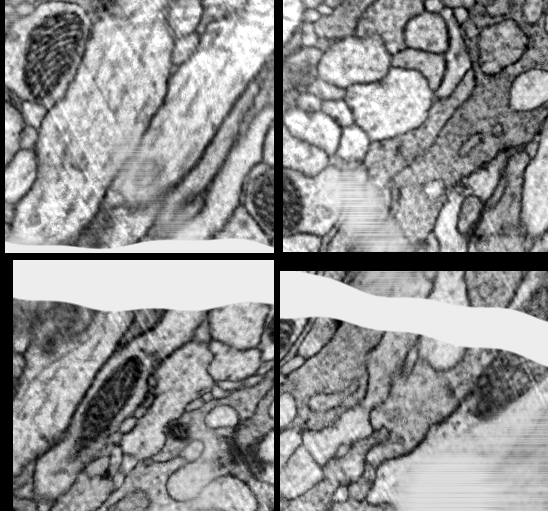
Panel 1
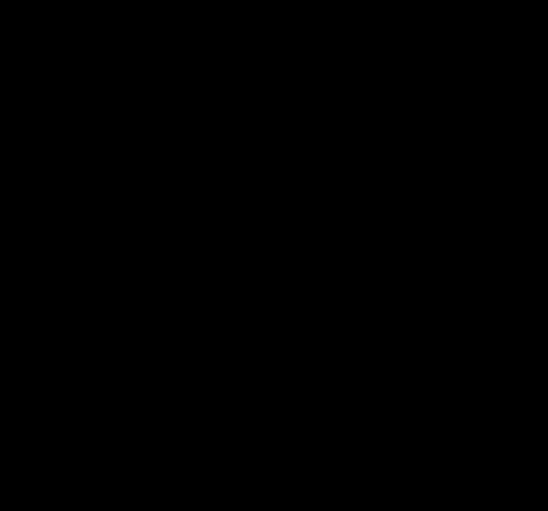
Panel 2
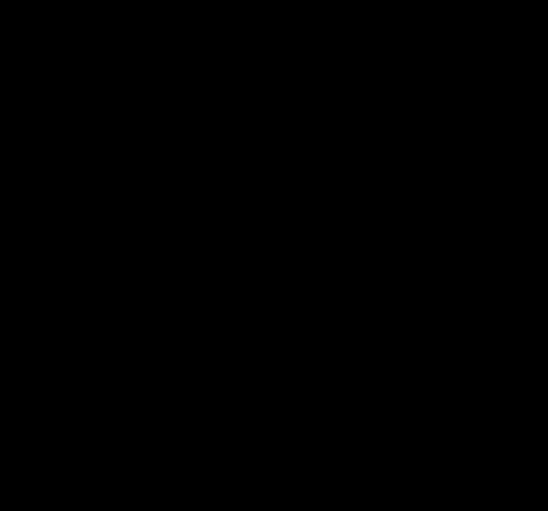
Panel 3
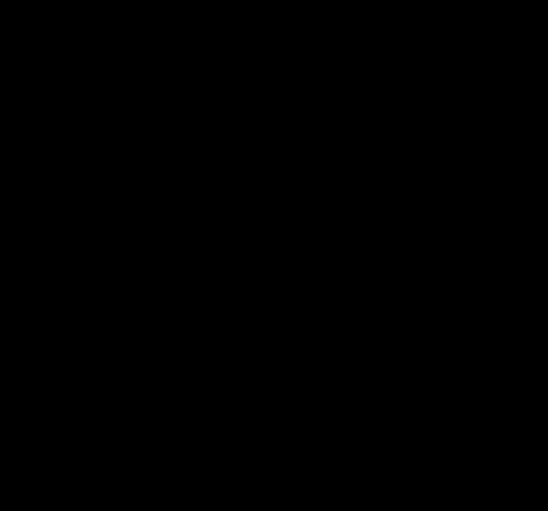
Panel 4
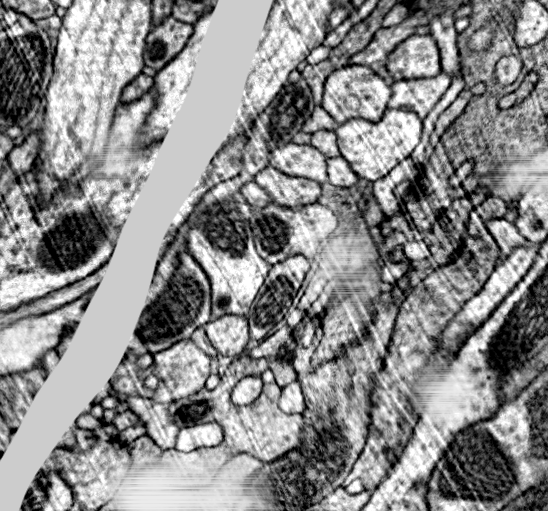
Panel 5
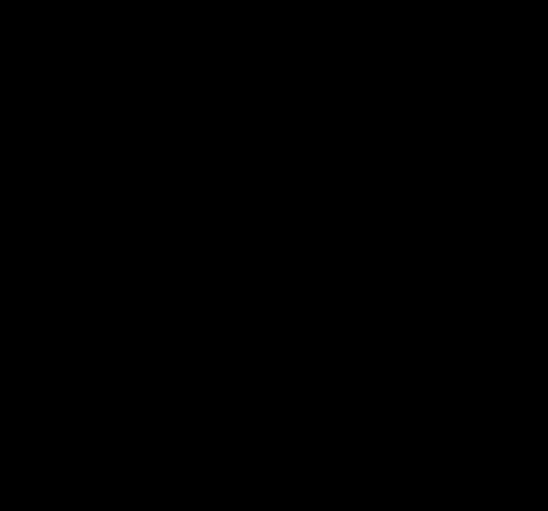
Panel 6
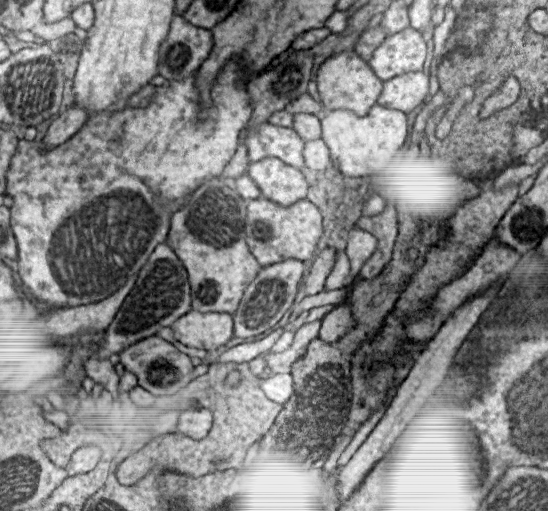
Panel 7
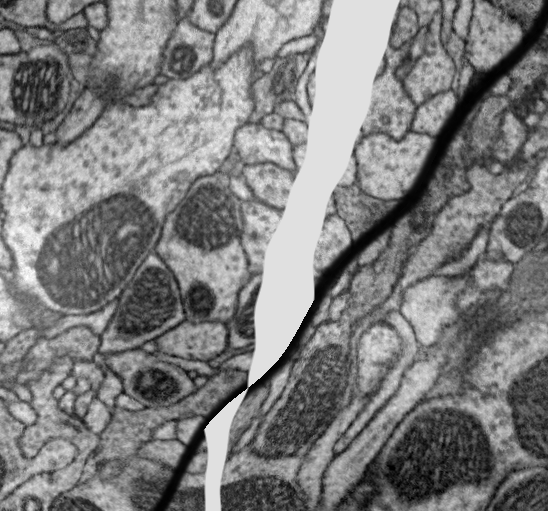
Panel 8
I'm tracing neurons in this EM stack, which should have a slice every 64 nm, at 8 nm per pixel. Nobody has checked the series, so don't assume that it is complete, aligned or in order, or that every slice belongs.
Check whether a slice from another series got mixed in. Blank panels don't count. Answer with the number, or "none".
none

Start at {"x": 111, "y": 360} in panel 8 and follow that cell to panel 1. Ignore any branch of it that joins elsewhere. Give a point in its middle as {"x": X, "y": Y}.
{"x": 182, "y": 377}

